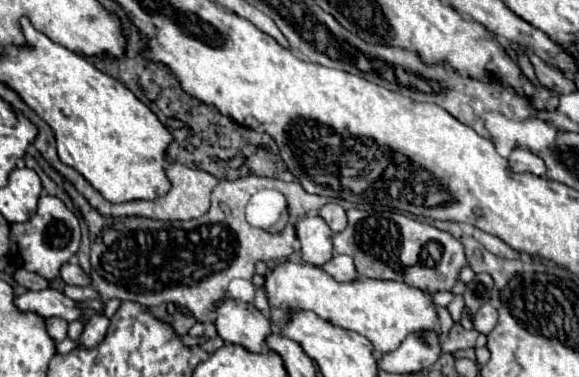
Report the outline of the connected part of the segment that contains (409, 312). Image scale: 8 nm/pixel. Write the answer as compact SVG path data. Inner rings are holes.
M286 260L266 274L262 288L270 304L270 324L274 328L286 322L286 310L290 310L290 306L294 306L294 310L312 310L334 326L342 326L344 330L366 336L376 354L396 350L410 332L434 330L438 320L428 292L394 280L358 278L342 284L330 278L330 274L326 274L322 268L310 264L294 264Z

